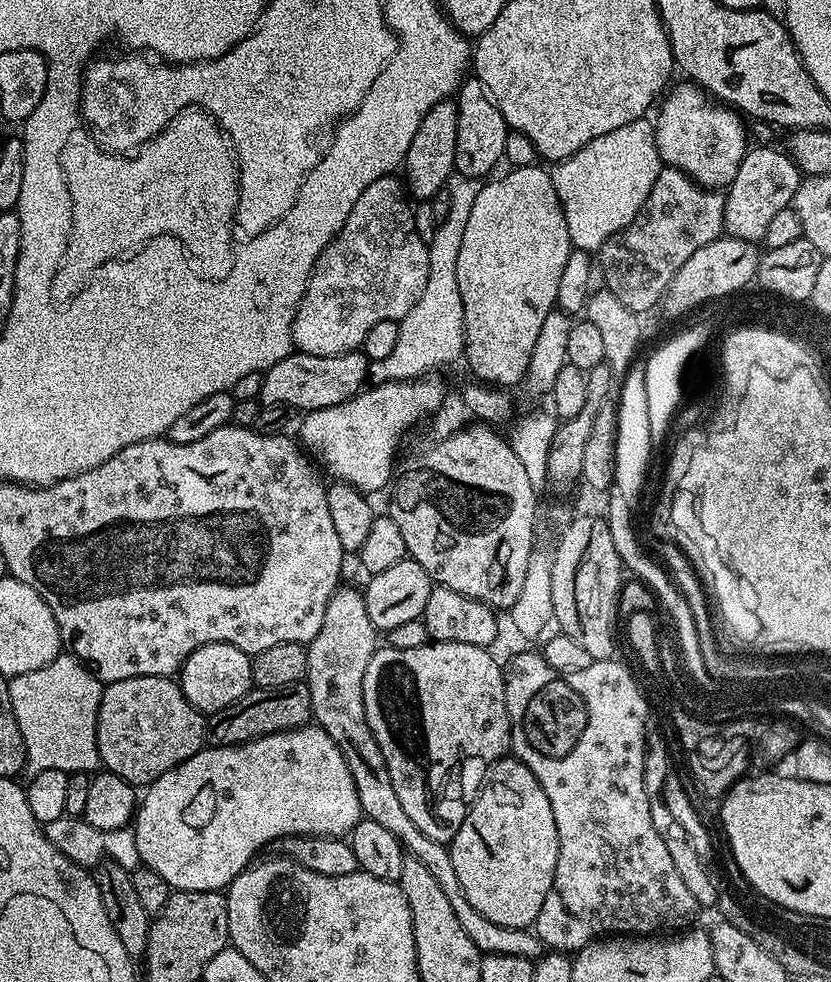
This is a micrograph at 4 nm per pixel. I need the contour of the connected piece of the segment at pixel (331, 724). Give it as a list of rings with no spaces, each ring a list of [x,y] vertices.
[[[347,586],[337,588],[336,593],[330,598],[330,602],[326,602],[322,630],[318,630],[318,634],[313,638],[311,644],[307,645],[306,683],[312,699],[312,720],[322,730],[326,730],[326,734],[330,734],[330,738],[334,738],[338,750],[342,750],[342,758],[346,758],[346,766],[350,770],[350,776],[354,778],[354,790],[358,790],[361,813],[367,819],[386,826],[386,830],[390,830],[390,834],[394,834],[394,838],[398,838],[405,853],[418,858],[418,862],[422,862],[422,866],[426,866],[426,870],[430,870],[430,874],[434,874],[438,887],[446,893],[450,906],[454,906],[454,914],[458,914],[458,922],[462,925],[462,930],[466,930],[470,942],[474,942],[474,946],[478,946],[478,950],[482,954],[524,956],[530,961],[535,961],[542,952],[540,937],[536,935],[535,931],[528,928],[498,926],[498,922],[490,922],[490,918],[482,918],[482,914],[478,914],[478,910],[474,910],[474,906],[470,906],[470,902],[466,902],[466,894],[462,894],[462,886],[459,884],[458,874],[454,870],[449,845],[434,842],[434,838],[426,838],[426,834],[422,834],[422,830],[418,830],[418,826],[414,826],[414,822],[410,822],[406,810],[402,810],[402,802],[398,802],[398,794],[394,794],[394,782],[390,782],[390,770],[386,770],[386,758],[382,758],[382,750],[378,750],[378,742],[374,738],[374,734],[370,730],[370,722],[366,718],[364,691],[362,690],[362,682],[366,678],[366,666],[370,666],[370,658],[376,653],[378,647],[376,636],[378,637],[378,629],[374,626],[374,622],[370,622],[370,614],[366,614],[363,591],[356,589],[355,592],[354,589],[347,588]]]

